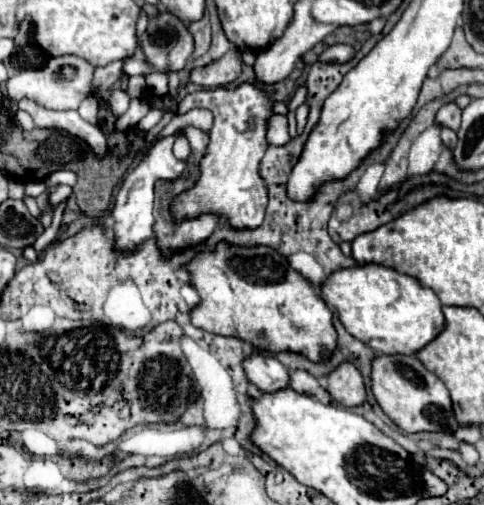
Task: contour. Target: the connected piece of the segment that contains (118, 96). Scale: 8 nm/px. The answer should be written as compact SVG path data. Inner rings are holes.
M116 89L111 94L110 108L112 113L117 117L121 117L129 108L130 97L126 91Z

